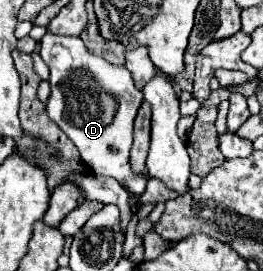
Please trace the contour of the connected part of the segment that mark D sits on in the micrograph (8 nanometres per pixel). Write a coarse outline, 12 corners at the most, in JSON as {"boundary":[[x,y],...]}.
{"boundary":[[75,36],[41,38],[49,118],[95,174],[131,194],[133,118],[125,66]]}

